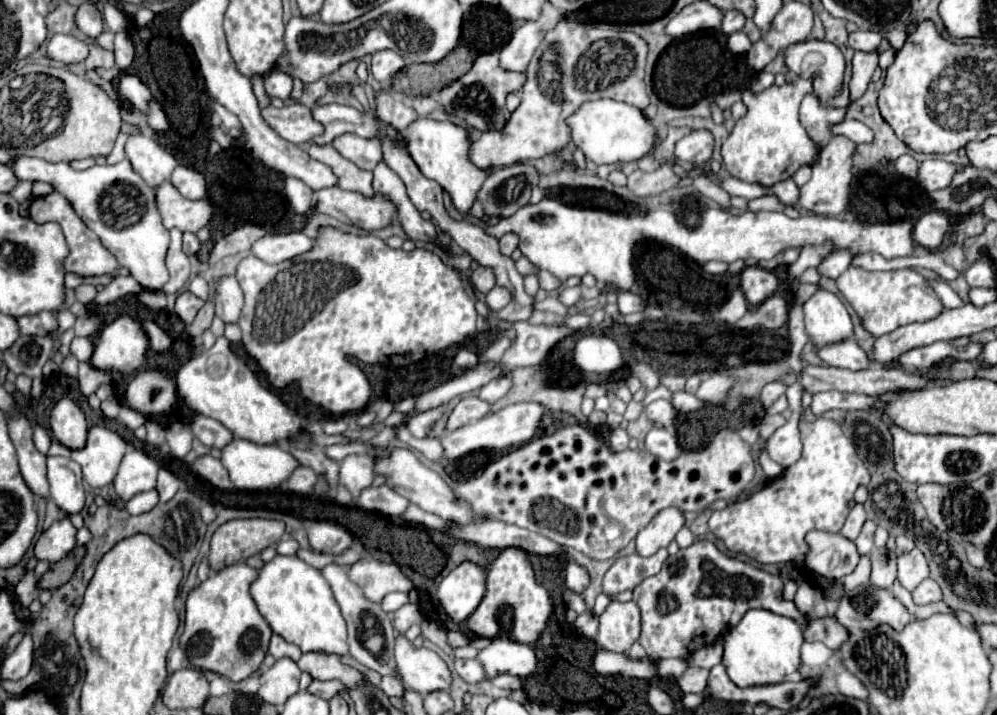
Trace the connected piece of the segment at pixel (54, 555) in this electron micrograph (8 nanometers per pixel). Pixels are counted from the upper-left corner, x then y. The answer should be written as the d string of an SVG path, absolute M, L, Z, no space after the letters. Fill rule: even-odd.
M69 518L57 520L53 522L47 530L43 530L43 534L39 536L39 540L35 542L33 554L37 560L45 560L45 562L59 562L61 558L65 558L73 546L75 546L75 526L69 522Z

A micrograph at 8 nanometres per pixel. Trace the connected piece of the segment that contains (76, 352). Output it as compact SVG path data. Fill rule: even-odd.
M73 338L73 342L71 342L71 354L79 362L87 362L91 358L91 352L93 352L93 342L89 338Z

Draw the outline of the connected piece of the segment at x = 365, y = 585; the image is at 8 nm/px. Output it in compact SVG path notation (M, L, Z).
M361 560L349 570L351 582L355 582L367 600L379 604L389 592L411 592L413 582L399 570L397 564L385 564L379 560Z

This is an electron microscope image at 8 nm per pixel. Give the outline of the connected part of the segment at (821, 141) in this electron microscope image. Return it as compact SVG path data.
M807 94L801 102L799 114L801 114L801 124L807 130L809 138L817 144L817 148L823 148L831 140L829 124L841 122L845 116L845 109L824 106L817 98Z

